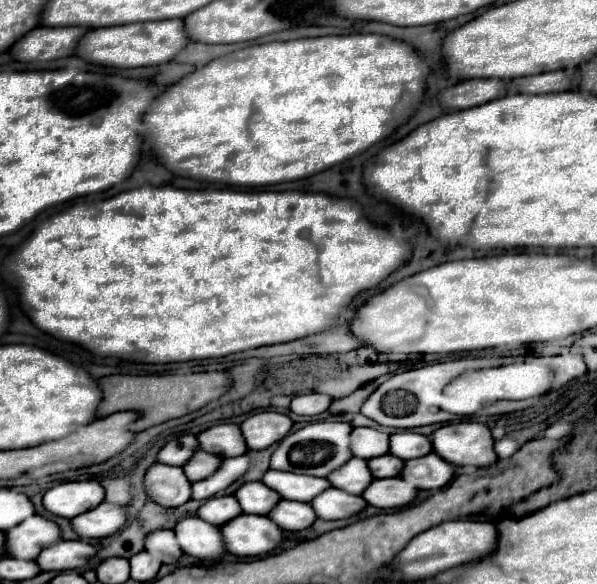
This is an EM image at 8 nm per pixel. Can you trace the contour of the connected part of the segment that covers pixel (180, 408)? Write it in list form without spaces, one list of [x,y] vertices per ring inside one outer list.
[[[202,372],[202,374],[184,374],[184,376],[172,376],[172,374],[152,374],[152,376],[106,376],[98,380],[98,386],[102,390],[102,402],[96,410],[96,418],[110,416],[120,410],[108,410],[108,408],[128,408],[140,414],[140,418],[128,426],[132,432],[142,432],[150,426],[162,424],[172,418],[180,418],[184,414],[190,414],[208,402],[220,398],[230,388],[230,378],[226,372]]]

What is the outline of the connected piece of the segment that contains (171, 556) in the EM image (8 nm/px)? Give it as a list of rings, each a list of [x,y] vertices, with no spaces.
[[[154,530],[144,538],[144,548],[162,564],[176,564],[182,556],[172,530]]]

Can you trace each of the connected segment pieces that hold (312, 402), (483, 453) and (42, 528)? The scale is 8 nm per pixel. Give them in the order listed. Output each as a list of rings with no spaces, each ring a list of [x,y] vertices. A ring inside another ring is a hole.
[[[318,392],[300,394],[300,396],[292,398],[290,410],[294,414],[302,414],[302,416],[316,416],[316,414],[322,414],[324,410],[328,410],[330,402],[332,402],[332,398],[326,394],[318,394]]]
[[[456,422],[438,428],[432,436],[434,452],[456,466],[490,466],[494,464],[494,438],[488,426],[478,422]]]
[[[38,514],[26,518],[22,524],[6,530],[6,554],[10,558],[34,560],[42,548],[54,544],[60,538],[60,528]]]

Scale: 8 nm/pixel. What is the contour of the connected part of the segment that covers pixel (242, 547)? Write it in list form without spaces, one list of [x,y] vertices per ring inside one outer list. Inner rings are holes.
[[[240,514],[220,526],[226,550],[234,556],[262,556],[282,542],[282,530],[268,516]]]

